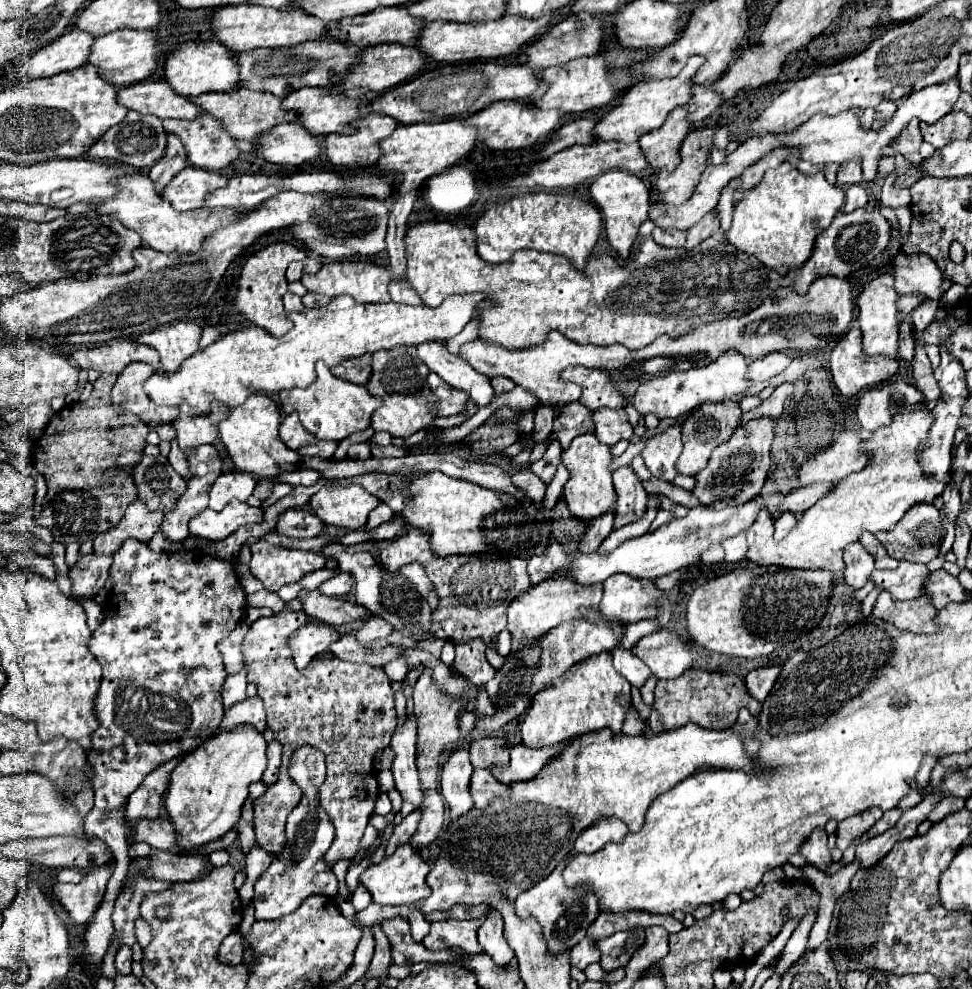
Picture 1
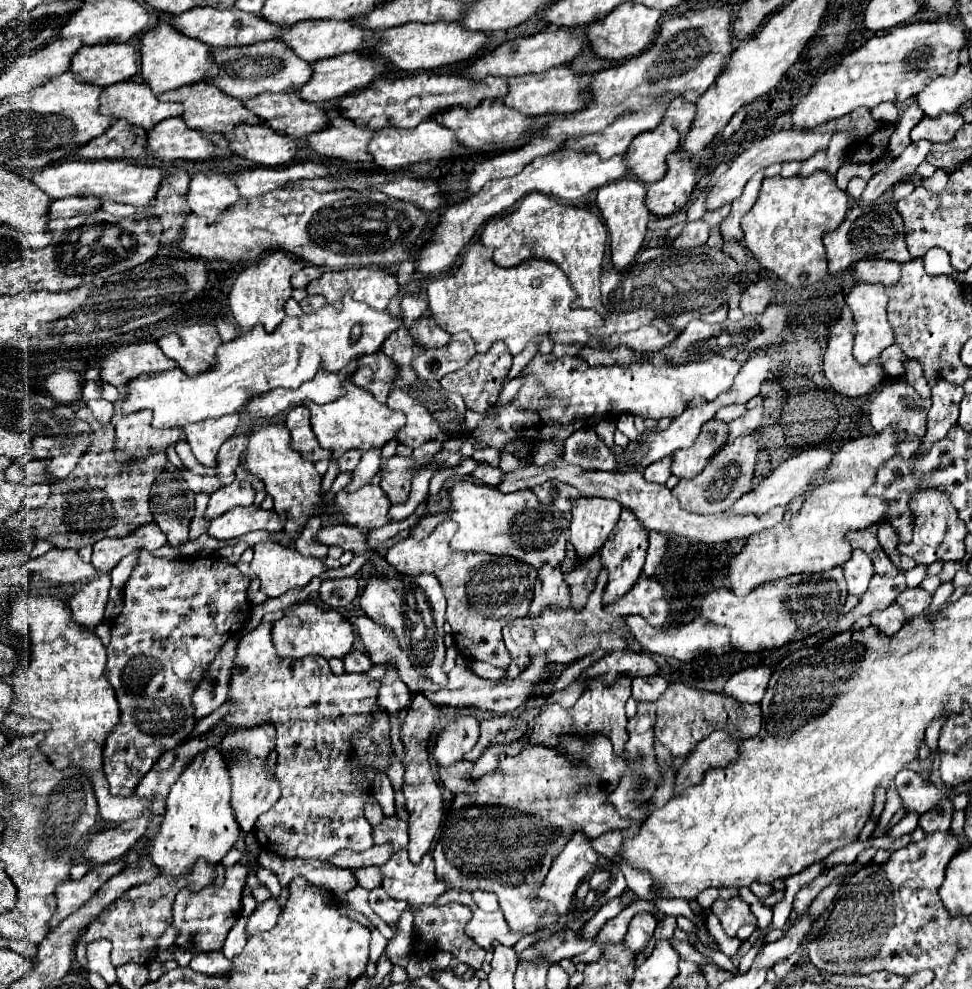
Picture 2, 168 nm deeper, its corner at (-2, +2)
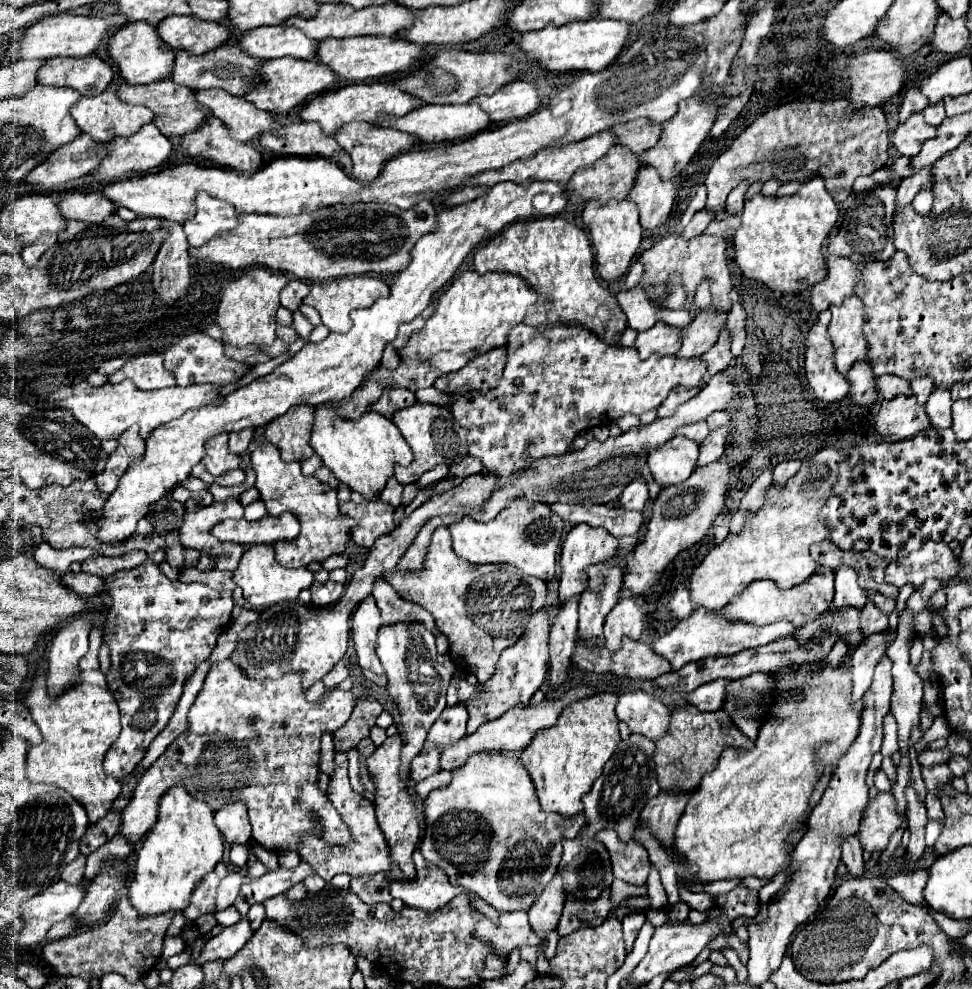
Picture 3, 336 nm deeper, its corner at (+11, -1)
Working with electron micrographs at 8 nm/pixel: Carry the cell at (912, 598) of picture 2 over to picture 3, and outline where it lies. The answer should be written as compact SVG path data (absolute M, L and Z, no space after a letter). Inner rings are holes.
M874 602L864 604L860 618L862 618L860 622L864 624L866 636L870 636L872 632L882 632L884 628L888 628L888 614L884 614Z

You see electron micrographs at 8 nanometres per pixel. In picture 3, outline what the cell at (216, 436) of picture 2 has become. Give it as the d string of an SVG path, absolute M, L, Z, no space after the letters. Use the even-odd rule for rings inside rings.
M228 434L214 436L206 442L206 456L202 458L202 464L212 476L220 476L232 468L238 468L240 456L228 452Z

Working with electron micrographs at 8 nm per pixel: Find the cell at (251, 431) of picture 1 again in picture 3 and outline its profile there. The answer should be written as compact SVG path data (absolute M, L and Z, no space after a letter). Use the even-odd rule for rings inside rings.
M272 442L258 444L250 452L250 464L256 472L256 488L260 498L268 510L268 514L292 512L300 520L300 534L294 540L278 540L274 542L276 558L280 564L288 568L306 566L310 562L322 562L332 554L340 554L348 542L348 530L354 526L354 520L340 512L338 508L338 492L328 484L320 484L314 476L304 476L300 470L300 462L284 462L280 460L280 452Z

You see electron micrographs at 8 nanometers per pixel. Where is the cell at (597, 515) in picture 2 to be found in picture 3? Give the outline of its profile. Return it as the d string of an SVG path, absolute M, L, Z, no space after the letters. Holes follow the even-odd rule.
M576 524L572 526L572 530L568 532L564 544L562 544L562 554L560 554L560 568L562 568L562 576L560 576L560 604L572 596L578 596L584 592L586 588L586 568L590 564L600 564L604 560L608 560L610 556L614 556L616 552L620 552L620 556L628 556L628 552L634 548L634 544L638 542L638 536L626 536L626 538L614 538L606 528L594 528L588 524Z

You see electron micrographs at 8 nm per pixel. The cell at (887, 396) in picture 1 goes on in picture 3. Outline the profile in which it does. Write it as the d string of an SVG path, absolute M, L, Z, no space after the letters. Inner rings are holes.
M896 396L884 400L874 414L874 430L880 436L894 436L898 440L912 438L928 428L928 416L924 406L914 396Z

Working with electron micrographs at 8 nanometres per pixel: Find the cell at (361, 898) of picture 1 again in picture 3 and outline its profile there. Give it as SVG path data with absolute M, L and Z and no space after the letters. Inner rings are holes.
M336 754L336 770L334 770L334 776L332 776L330 786L328 786L328 798L332 800L332 804L340 812L342 820L350 828L352 840L348 844L344 844L344 846L330 846L330 844L324 844L318 836L308 836L310 838L308 844L306 844L306 840L302 840L302 848L300 848L302 860L310 862L314 866L314 872L320 874L320 877L326 883L330 883L332 876L336 876L340 872L348 872L350 876L364 876L364 874L386 872L390 868L388 842L386 842L386 838L384 838L384 834L382 834L382 830L378 826L372 802L366 800L364 796L356 794L352 790L350 782L348 782L348 758L346 758L346 754ZM312 856L314 856L314 860L312 860Z

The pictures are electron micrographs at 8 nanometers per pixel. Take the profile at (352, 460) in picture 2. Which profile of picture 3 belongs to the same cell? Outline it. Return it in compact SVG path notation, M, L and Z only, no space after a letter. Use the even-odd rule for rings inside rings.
M322 466L322 468L318 468L316 472L314 472L314 476L320 480L320 482L324 482L324 484L328 484L330 488L338 488L338 480L336 480L336 476L326 468L326 466Z

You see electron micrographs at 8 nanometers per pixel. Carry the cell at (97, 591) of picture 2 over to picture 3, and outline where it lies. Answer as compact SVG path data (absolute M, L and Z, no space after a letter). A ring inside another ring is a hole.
M78 616L72 620L66 628L58 630L58 634L52 638L52 646L48 650L48 690L52 694L64 692L64 686L70 686L78 678L78 660L88 652L88 632L90 632L92 620L90 616Z

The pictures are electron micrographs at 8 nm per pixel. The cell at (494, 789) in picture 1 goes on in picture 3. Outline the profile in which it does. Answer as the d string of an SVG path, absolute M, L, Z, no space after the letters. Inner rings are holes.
M432 750L432 752L426 752L426 754L418 754L412 758L412 764L410 764L410 776L414 782L422 782L426 780L428 776L436 774L440 770L440 750Z

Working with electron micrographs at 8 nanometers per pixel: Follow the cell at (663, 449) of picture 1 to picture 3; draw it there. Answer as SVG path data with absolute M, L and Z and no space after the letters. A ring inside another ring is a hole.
M644 478L632 480L620 494L620 504L624 510L642 510L648 500L648 482Z

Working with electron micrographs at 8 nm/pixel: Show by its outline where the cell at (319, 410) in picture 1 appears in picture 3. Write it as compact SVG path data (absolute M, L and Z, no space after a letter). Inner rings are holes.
M336 402L316 408L310 446L340 482L348 484L352 490L362 492L368 498L372 498L386 486L386 480L394 474L396 462L406 466L414 458L410 446L400 434L400 428L390 418L368 410L358 420L348 420L338 414Z

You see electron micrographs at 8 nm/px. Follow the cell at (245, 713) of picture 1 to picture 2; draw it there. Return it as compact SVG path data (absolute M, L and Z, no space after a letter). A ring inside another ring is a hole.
M259 725L253 729L229 731L221 741L221 749L227 755L241 751L241 755L239 755L241 761L237 761L233 765L235 769L231 769L231 783L233 783L231 807L237 817L239 829L243 833L251 833L257 817L261 813L265 813L267 809L271 809L275 805L275 801L281 797L281 787L279 787L277 777L273 773L267 773L267 759L269 759L269 753L275 749L275 727L273 725Z

